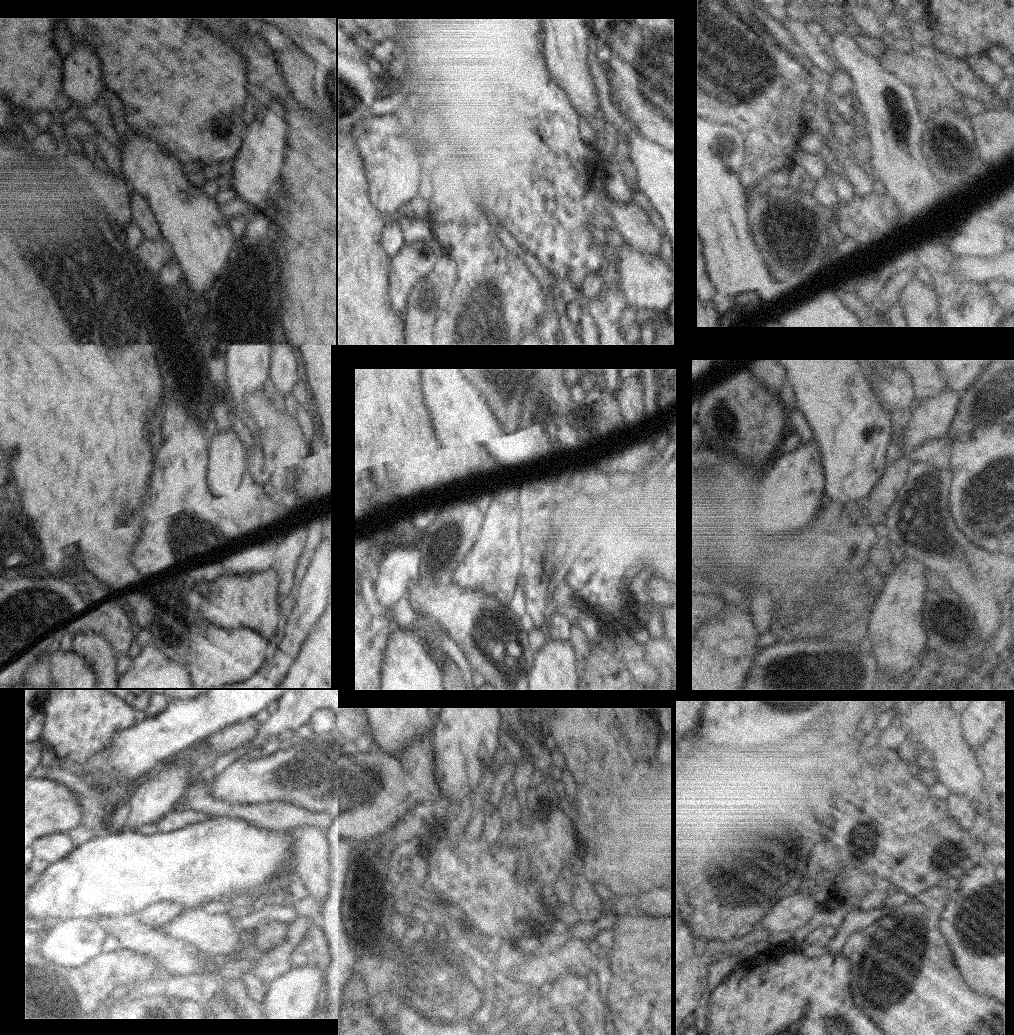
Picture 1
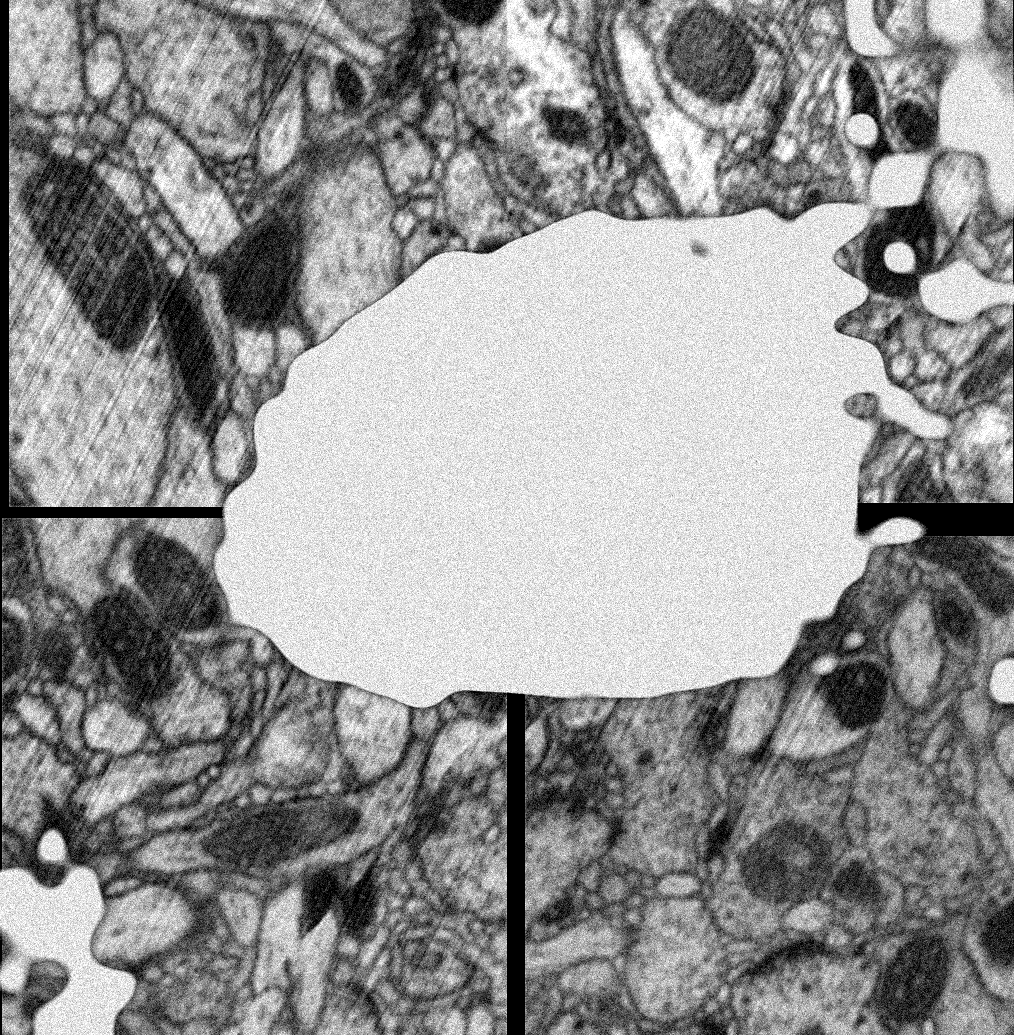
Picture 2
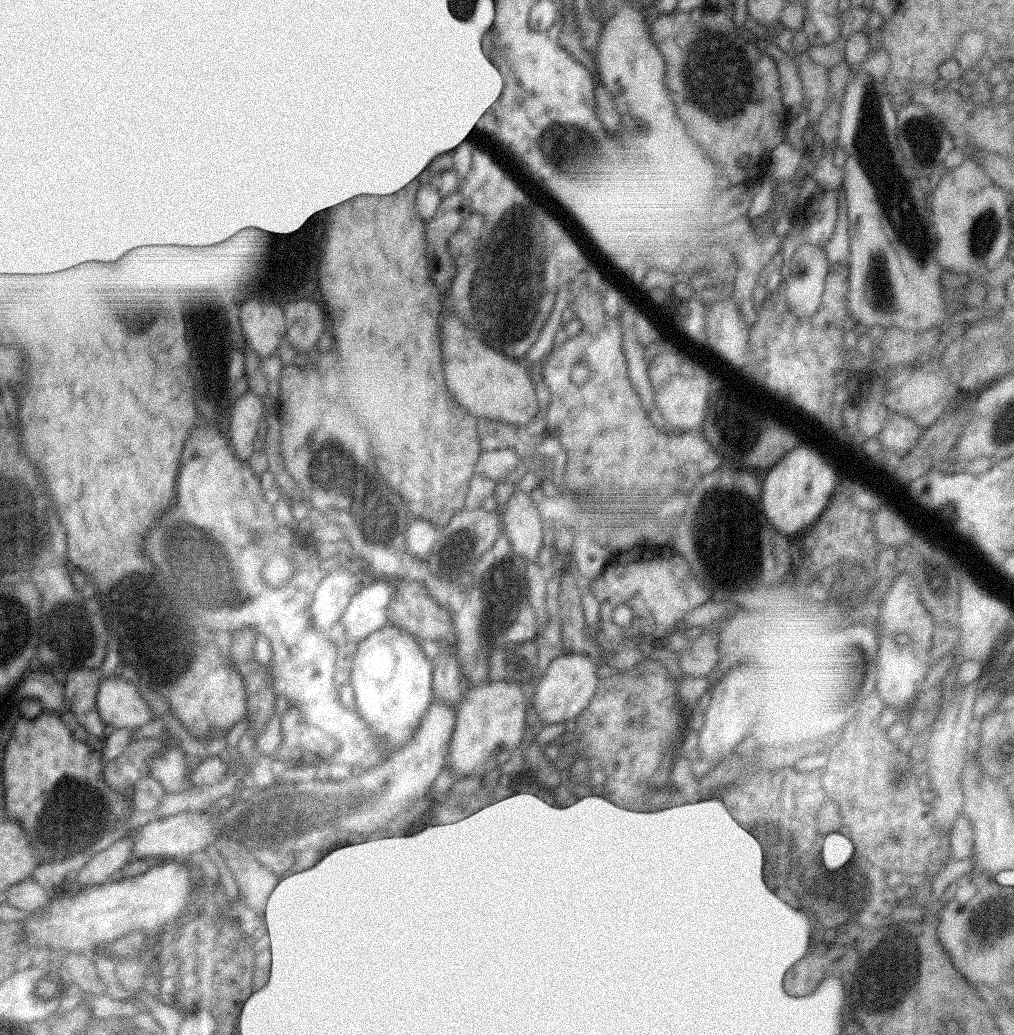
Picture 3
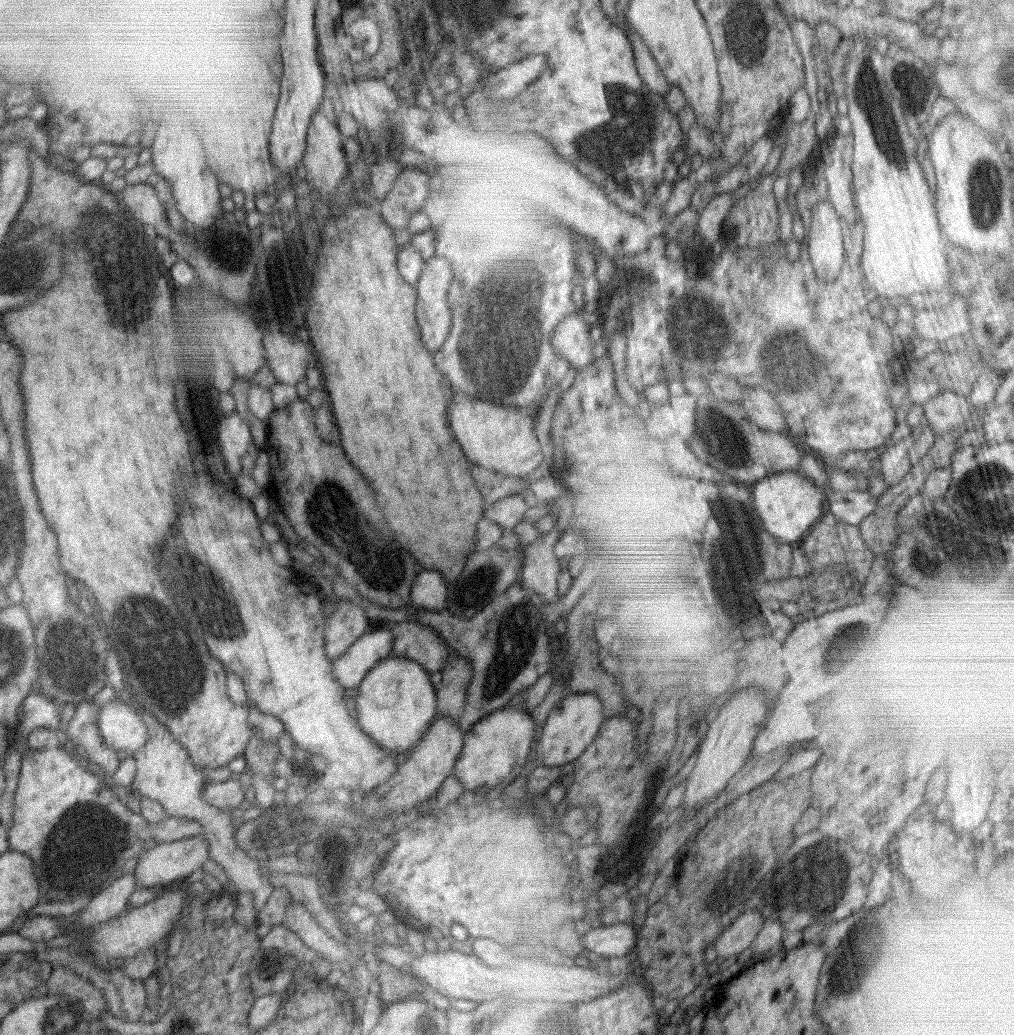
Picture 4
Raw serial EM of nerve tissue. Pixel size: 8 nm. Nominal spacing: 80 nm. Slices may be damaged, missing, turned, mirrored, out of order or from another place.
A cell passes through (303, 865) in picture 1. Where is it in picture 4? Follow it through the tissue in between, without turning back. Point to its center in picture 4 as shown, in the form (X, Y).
(165, 773)

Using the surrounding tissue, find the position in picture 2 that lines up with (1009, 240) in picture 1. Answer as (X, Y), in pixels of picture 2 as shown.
(998, 262)

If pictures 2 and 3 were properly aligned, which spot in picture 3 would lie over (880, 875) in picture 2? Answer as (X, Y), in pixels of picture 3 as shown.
(855, 866)

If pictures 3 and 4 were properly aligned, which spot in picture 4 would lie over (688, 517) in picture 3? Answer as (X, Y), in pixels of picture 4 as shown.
(698, 548)

